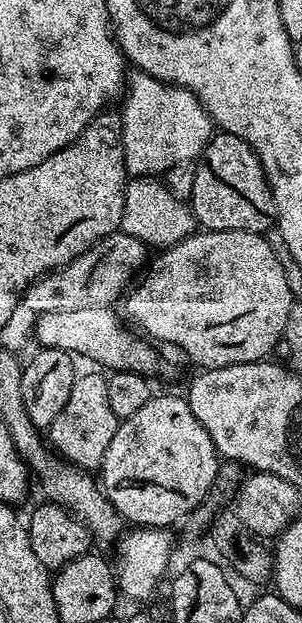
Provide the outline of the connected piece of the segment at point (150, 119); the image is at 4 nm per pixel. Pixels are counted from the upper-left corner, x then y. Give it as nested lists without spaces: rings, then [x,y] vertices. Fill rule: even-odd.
[[[133,72],[128,75],[123,102],[137,109],[123,111],[119,121],[125,169],[130,175],[161,176],[175,164],[193,162],[201,157],[215,133],[213,121],[196,94],[161,82],[150,74]],[[173,102],[177,102],[177,107],[173,107]]]

